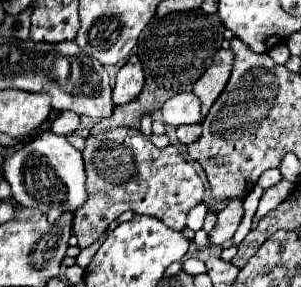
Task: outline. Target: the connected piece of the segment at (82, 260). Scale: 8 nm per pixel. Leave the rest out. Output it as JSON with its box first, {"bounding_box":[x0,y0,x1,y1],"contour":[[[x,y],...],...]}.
{"bounding_box":[76,233,107,269],"contour":[[[104,233],[96,242],[83,249],[76,258],[76,264],[85,269],[106,238],[107,234]]]}

